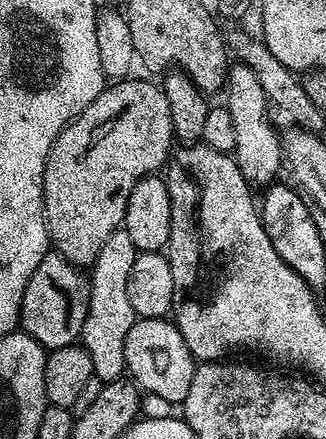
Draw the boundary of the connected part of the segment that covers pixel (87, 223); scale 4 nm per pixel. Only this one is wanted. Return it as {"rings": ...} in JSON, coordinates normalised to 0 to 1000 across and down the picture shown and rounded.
{"rings":[[[405,178],[334,191],[276,235],[276,244],[264,244],[181,303],[144,355],[132,394],[132,462],[150,556],[169,574],[248,613],[294,595],[325,544],[377,510],[399,435],[436,405],[506,378],[534,326],[521,239],[500,200],[460,185]]]}

